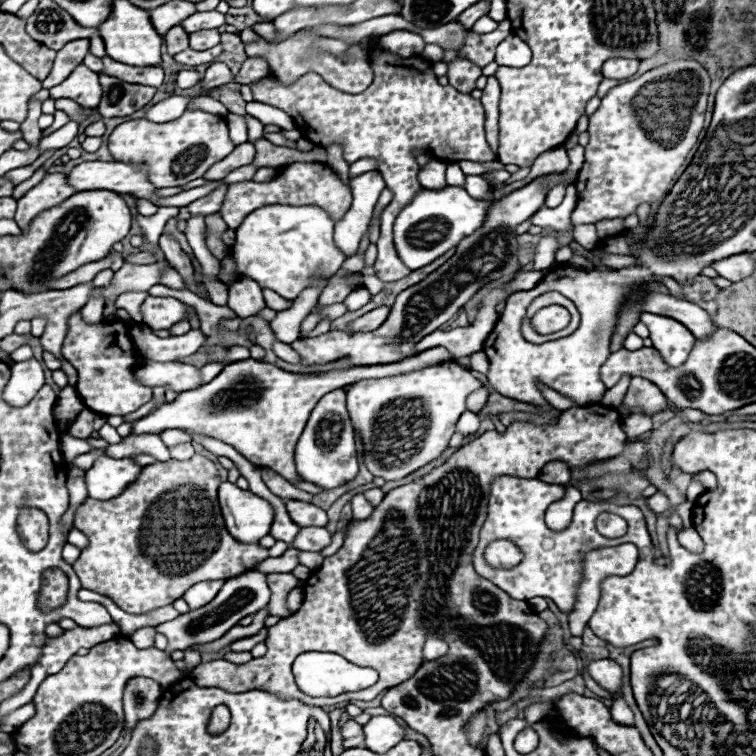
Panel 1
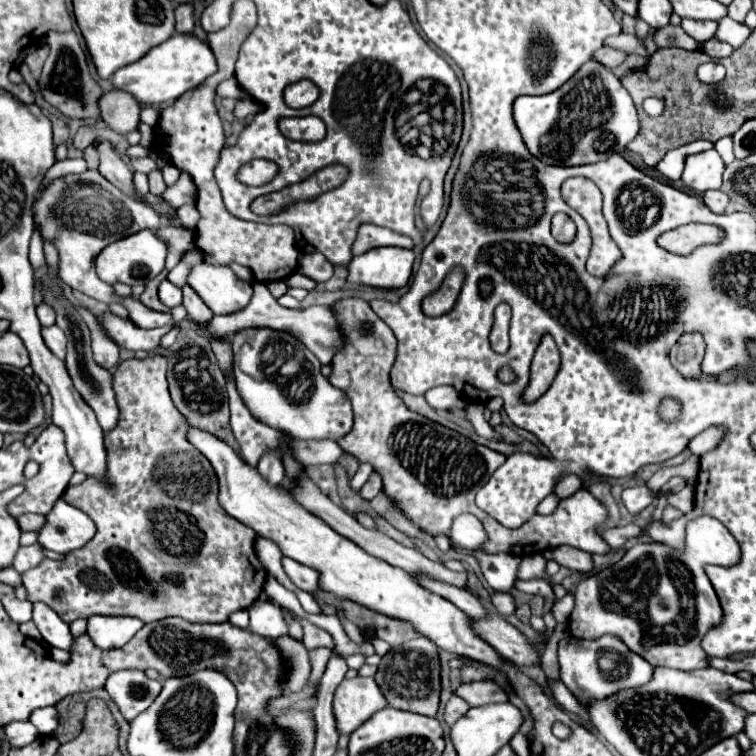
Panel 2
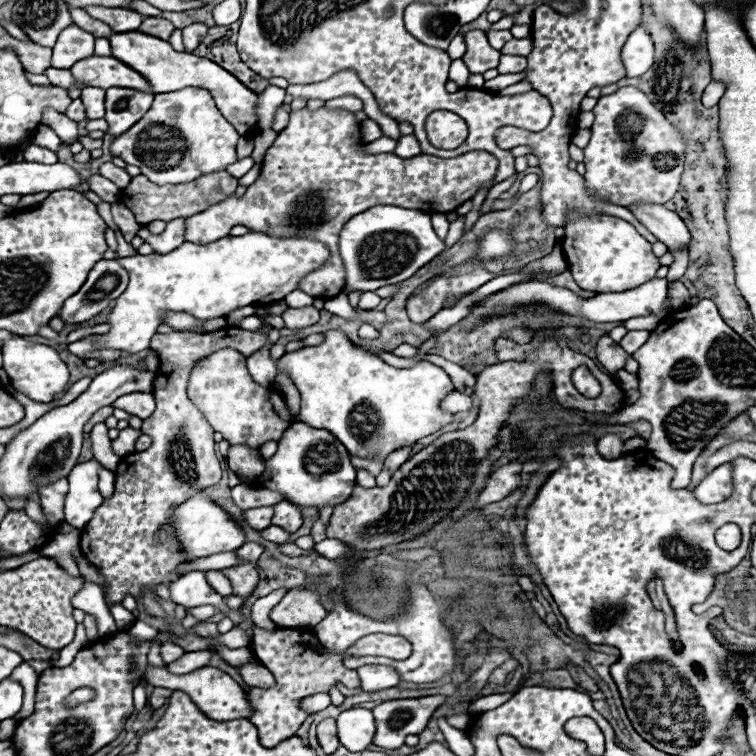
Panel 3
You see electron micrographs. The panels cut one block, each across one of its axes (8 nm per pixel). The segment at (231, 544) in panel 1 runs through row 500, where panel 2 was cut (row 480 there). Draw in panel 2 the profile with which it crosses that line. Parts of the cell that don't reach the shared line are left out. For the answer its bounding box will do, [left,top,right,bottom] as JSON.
[22,354,268,624]

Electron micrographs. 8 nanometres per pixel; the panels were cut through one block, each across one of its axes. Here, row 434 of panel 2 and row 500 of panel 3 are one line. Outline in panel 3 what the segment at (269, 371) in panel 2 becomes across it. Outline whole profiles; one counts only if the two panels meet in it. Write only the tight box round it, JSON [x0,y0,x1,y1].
[258,422,356,508]

